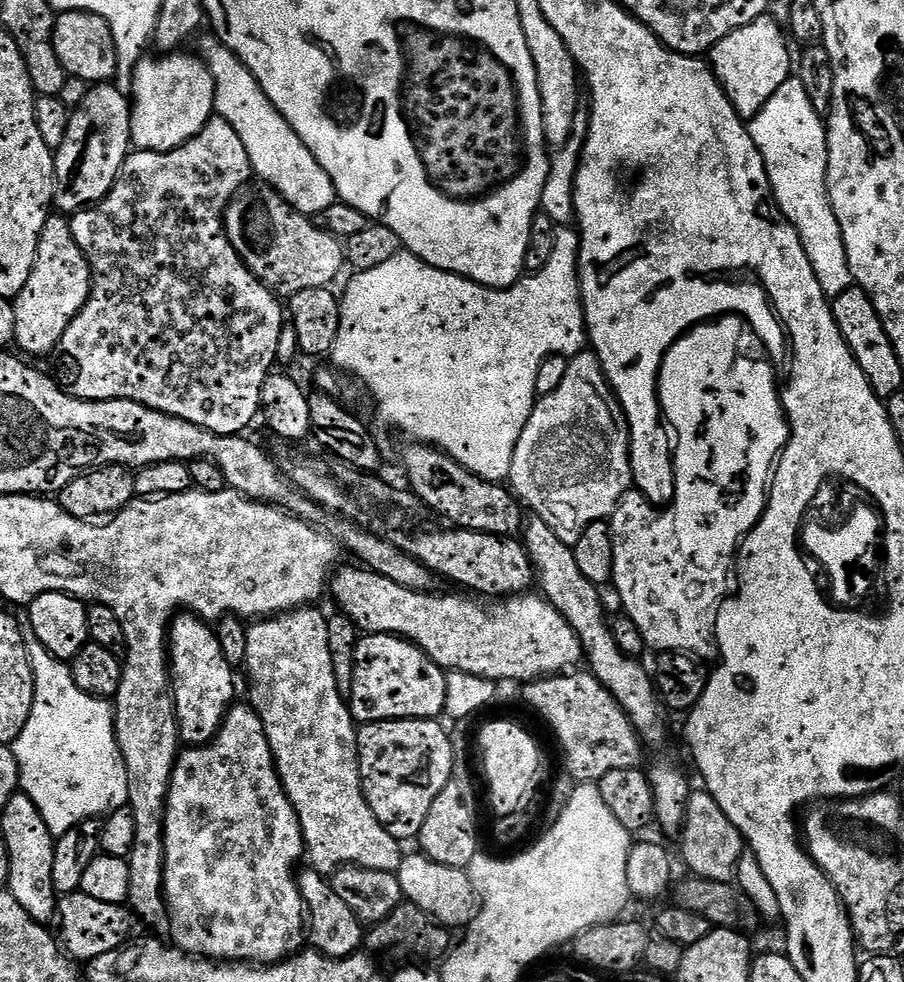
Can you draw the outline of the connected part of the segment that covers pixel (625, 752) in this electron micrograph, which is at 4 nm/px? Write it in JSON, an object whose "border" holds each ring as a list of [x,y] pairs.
{"border":[[[580,671],[529,680],[523,685],[525,702],[552,727],[564,751],[563,767],[578,782],[599,782],[610,770],[641,767],[640,733],[618,706],[614,694],[591,671]]]}

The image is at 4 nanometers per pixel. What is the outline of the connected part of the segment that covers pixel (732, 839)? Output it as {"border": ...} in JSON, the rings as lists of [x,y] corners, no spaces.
{"border":[[[706,790],[693,791],[688,799],[688,809],[684,815],[684,827],[678,837],[680,852],[684,855],[684,864],[693,877],[702,880],[713,880],[723,884],[732,884],[736,879],[736,871],[740,860],[746,854],[743,836],[722,814],[722,806],[714,802],[714,798]]]}

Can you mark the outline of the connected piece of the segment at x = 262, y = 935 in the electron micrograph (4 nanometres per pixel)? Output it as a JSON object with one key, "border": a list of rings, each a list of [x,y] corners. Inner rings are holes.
{"border":[[[233,703],[222,726],[209,744],[188,746],[176,758],[176,765],[168,787],[168,801],[164,807],[164,903],[166,905],[166,925],[172,931],[171,943],[189,956],[207,956],[225,962],[255,962],[257,964],[279,964],[290,956],[295,956],[306,944],[306,913],[304,899],[300,893],[298,867],[296,863],[305,859],[302,826],[298,814],[285,794],[276,769],[276,763],[262,726],[262,718],[247,703]]]}

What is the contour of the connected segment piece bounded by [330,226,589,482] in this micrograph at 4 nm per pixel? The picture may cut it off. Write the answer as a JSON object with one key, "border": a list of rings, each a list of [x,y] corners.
{"border":[[[557,227],[556,245],[550,262],[546,262],[546,266],[542,266],[542,270],[538,270],[535,274],[521,276],[520,281],[510,285],[509,288],[487,288],[464,276],[430,266],[425,260],[419,260],[414,253],[407,250],[401,250],[394,258],[390,258],[390,262],[382,262],[382,266],[378,266],[374,270],[356,272],[353,277],[344,296],[342,292],[339,297],[340,325],[338,326],[338,338],[330,353],[330,360],[333,360],[331,363],[341,373],[349,372],[350,375],[357,376],[364,383],[365,390],[372,395],[372,400],[376,403],[377,414],[390,427],[412,436],[408,438],[413,441],[440,449],[450,458],[454,458],[456,463],[461,464],[467,472],[472,472],[478,478],[493,482],[507,481],[510,466],[514,462],[514,450],[518,446],[518,438],[522,438],[522,430],[526,430],[526,422],[530,422],[530,414],[538,399],[536,395],[538,366],[542,366],[542,362],[547,356],[565,355],[569,351],[567,348],[572,348],[573,353],[583,352],[589,343],[588,327],[584,317],[584,299],[580,293],[579,231],[575,227]]]}

